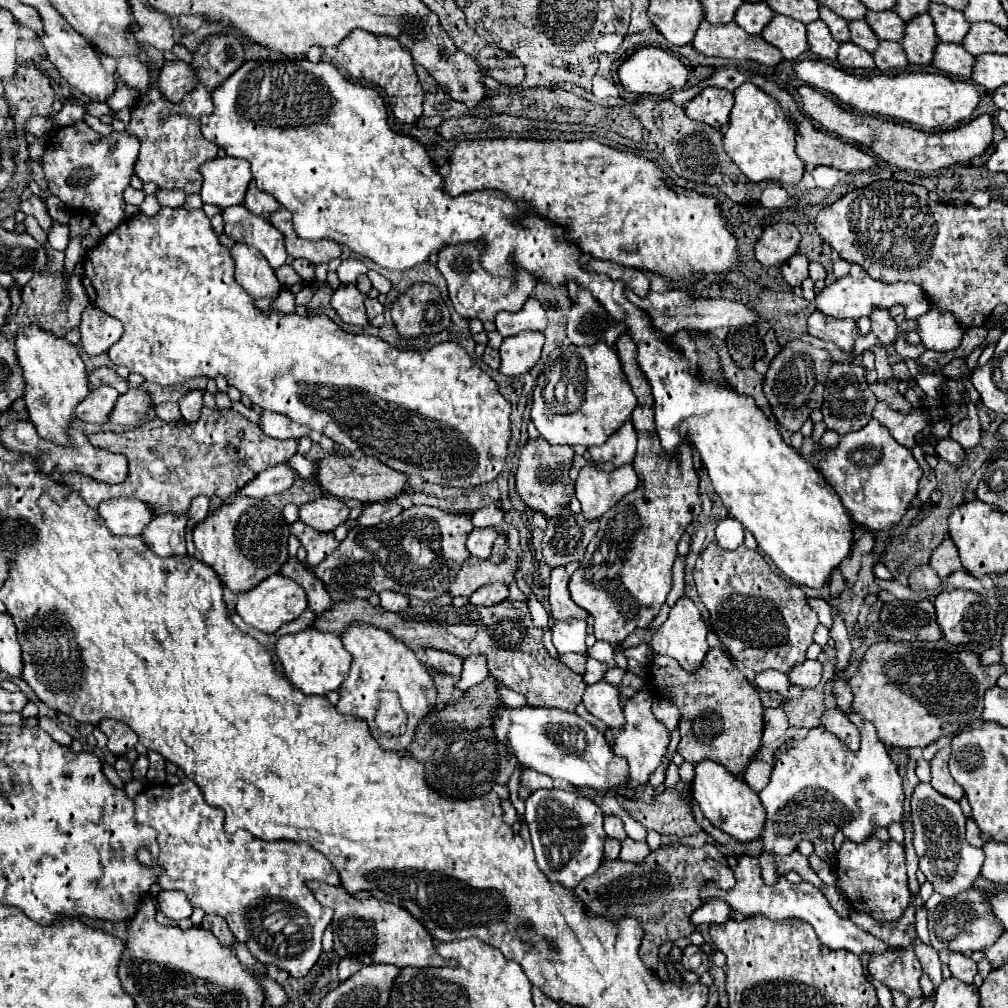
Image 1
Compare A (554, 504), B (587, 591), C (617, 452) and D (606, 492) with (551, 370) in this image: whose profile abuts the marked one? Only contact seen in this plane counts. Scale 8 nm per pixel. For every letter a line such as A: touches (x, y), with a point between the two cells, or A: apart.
A: touches (554, 443)
B: touches (627, 381)
C: touches (609, 435)
D: apart

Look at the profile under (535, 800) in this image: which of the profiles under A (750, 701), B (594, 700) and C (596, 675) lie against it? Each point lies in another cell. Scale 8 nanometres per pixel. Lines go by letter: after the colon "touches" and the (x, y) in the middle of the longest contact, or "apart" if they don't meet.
A: apart
B: apart
C: apart

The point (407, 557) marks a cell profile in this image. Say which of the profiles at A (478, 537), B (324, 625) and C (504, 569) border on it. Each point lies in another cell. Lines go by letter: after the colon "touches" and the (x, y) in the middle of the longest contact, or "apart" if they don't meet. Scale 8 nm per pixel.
A: touches (465, 542)
B: touches (353, 597)
C: touches (457, 572)

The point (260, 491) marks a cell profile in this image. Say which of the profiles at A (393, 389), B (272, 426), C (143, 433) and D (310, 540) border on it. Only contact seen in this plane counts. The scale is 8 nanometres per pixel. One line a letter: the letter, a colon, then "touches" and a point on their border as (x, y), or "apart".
A: apart
B: apart
C: touches (259, 474)
D: apart

